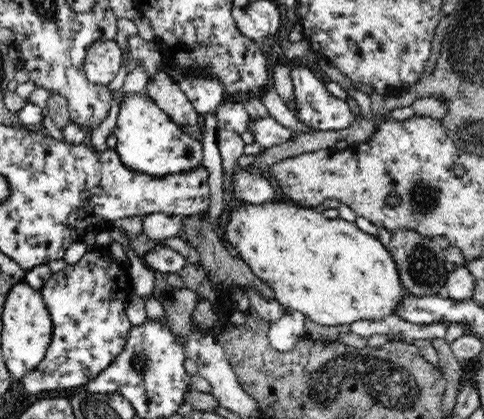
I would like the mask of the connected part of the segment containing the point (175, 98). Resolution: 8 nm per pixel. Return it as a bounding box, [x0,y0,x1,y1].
[146,69,204,127]

